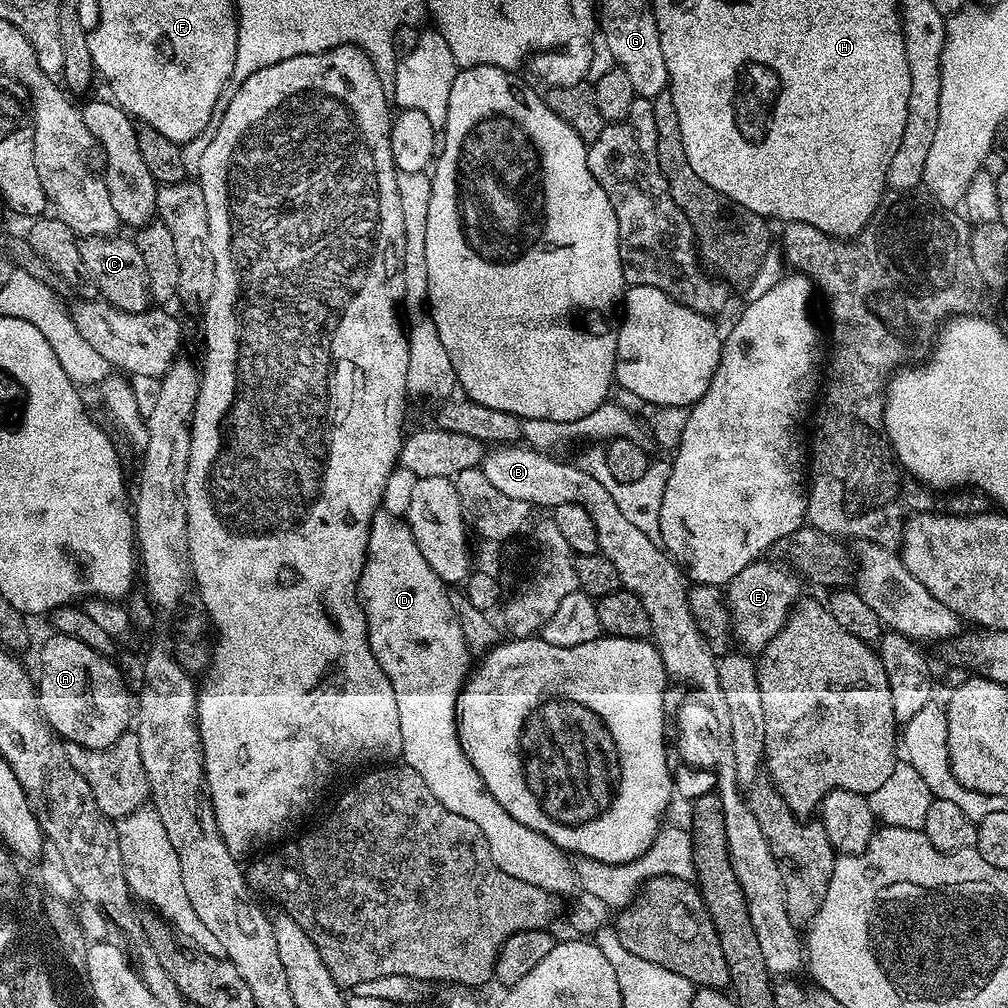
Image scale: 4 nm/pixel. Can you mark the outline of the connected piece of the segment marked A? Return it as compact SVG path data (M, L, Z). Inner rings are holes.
M53 633L40 650L40 672L36 674L37 707L56 735L67 743L86 749L112 748L118 738L129 731L134 714L132 694L109 657L98 654L92 647L69 635Z

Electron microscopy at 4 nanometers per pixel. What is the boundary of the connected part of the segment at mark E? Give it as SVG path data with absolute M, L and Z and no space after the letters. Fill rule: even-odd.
M761 558L755 560L742 574L726 585L728 613L732 615L732 639L735 647L744 654L759 654L782 630L792 614L794 605L801 599L801 577L790 568Z

